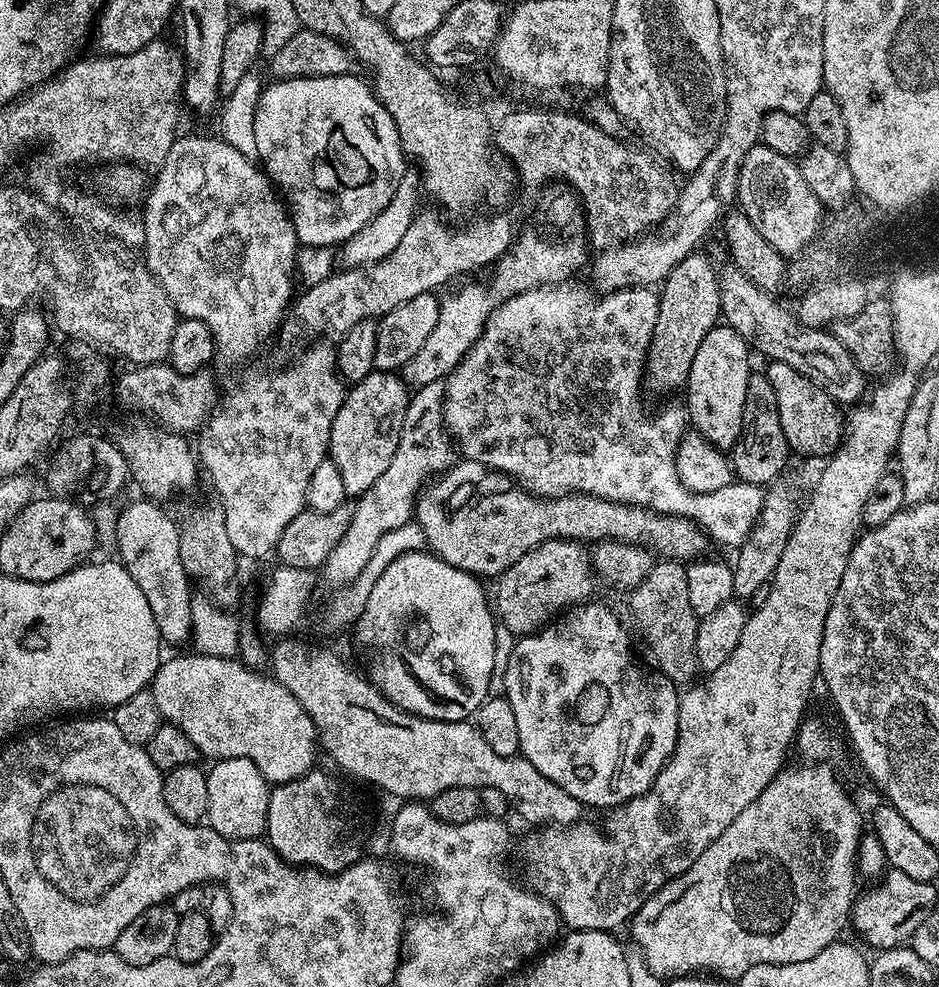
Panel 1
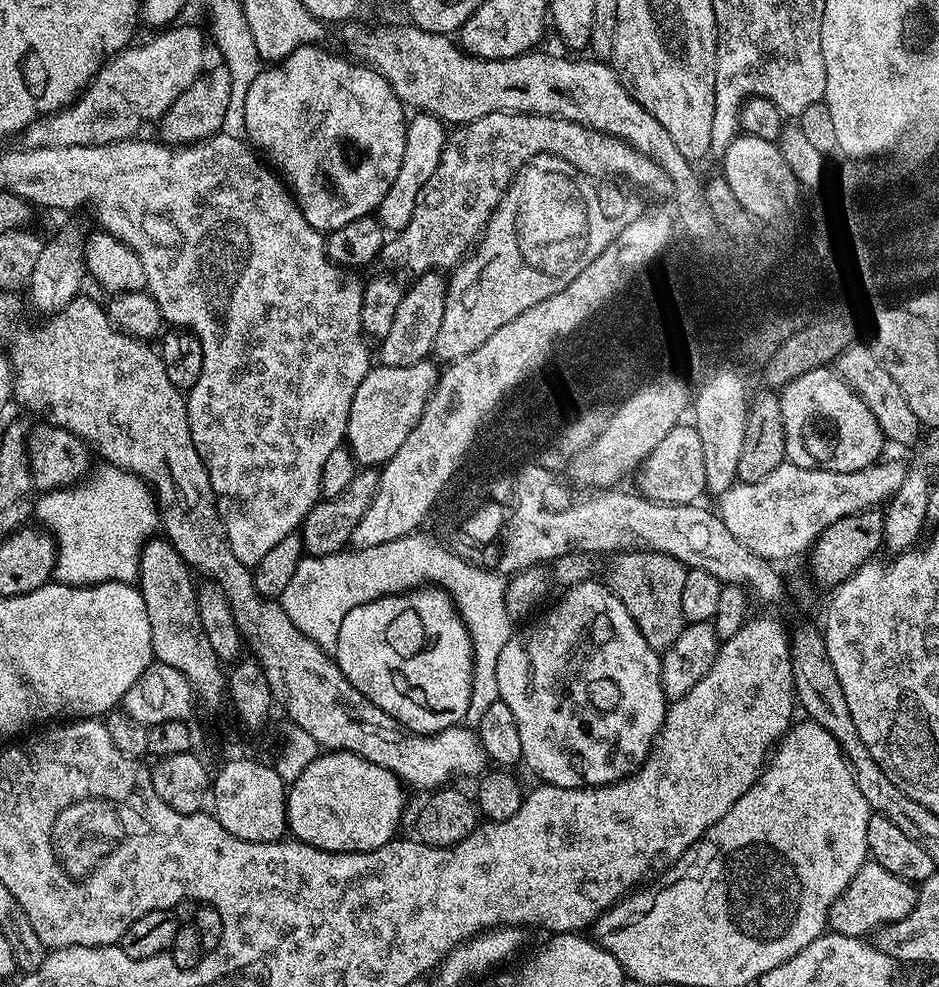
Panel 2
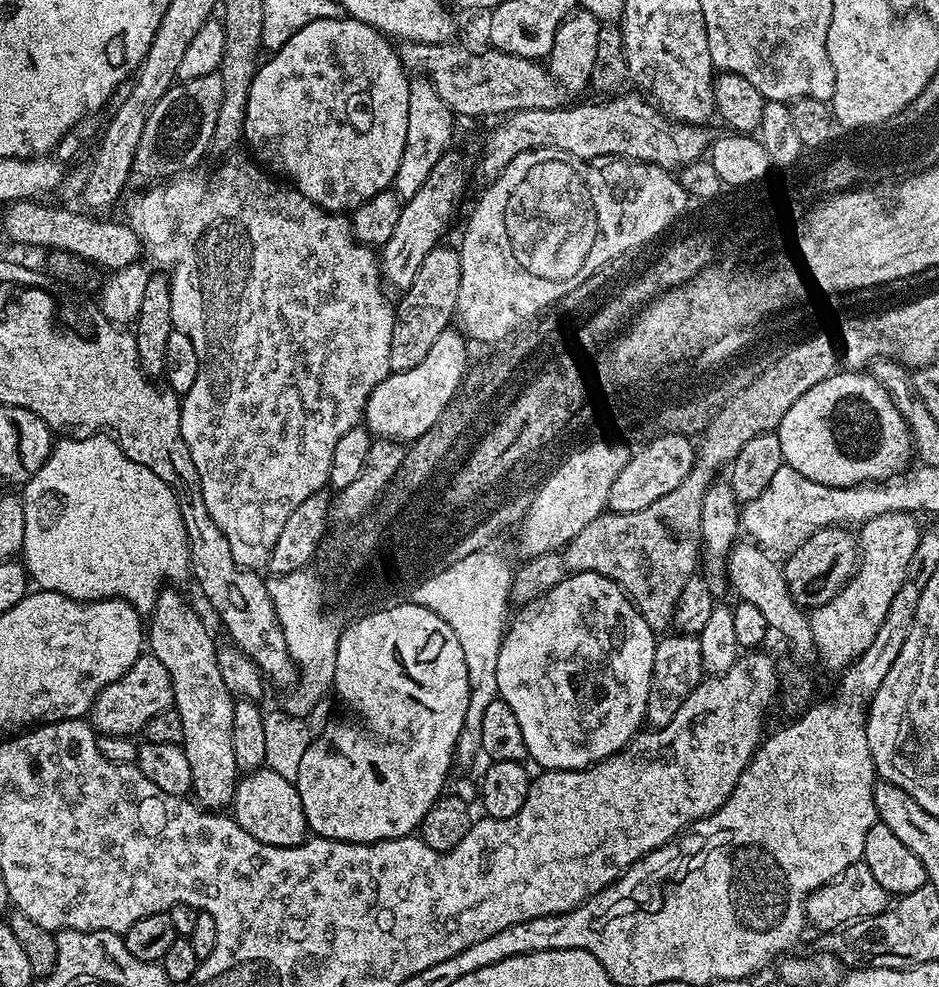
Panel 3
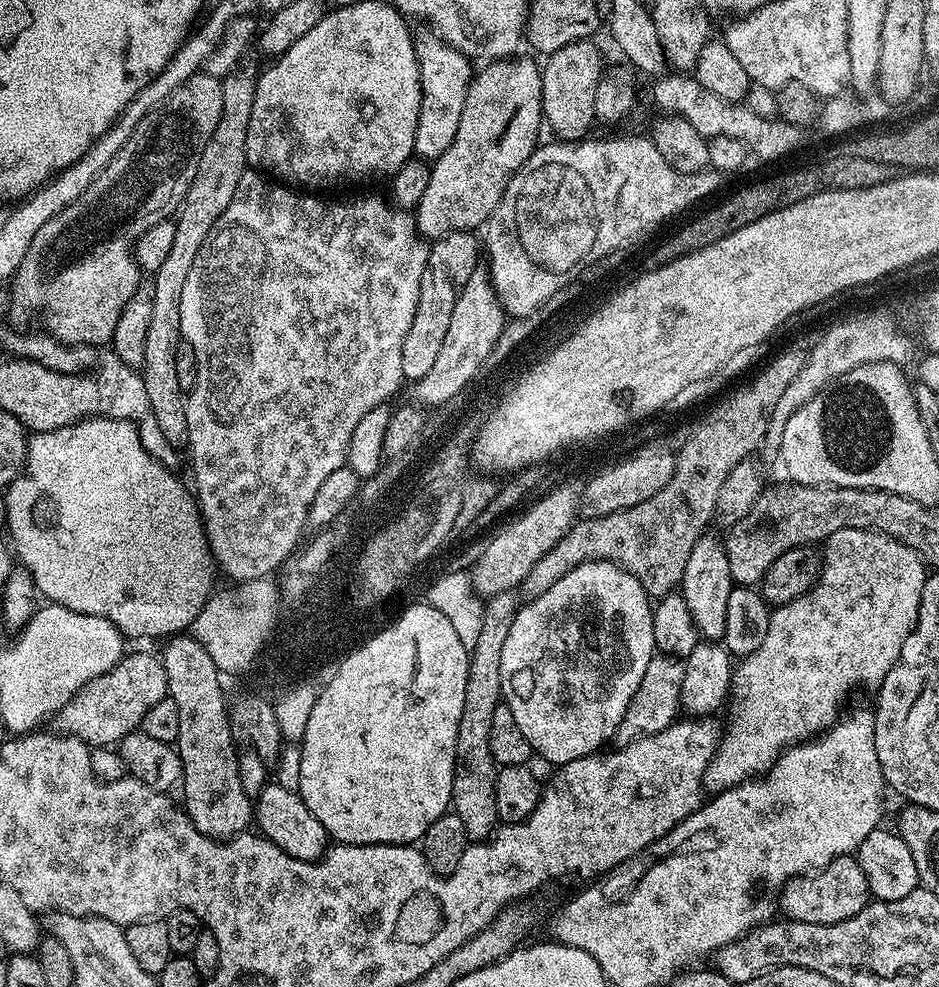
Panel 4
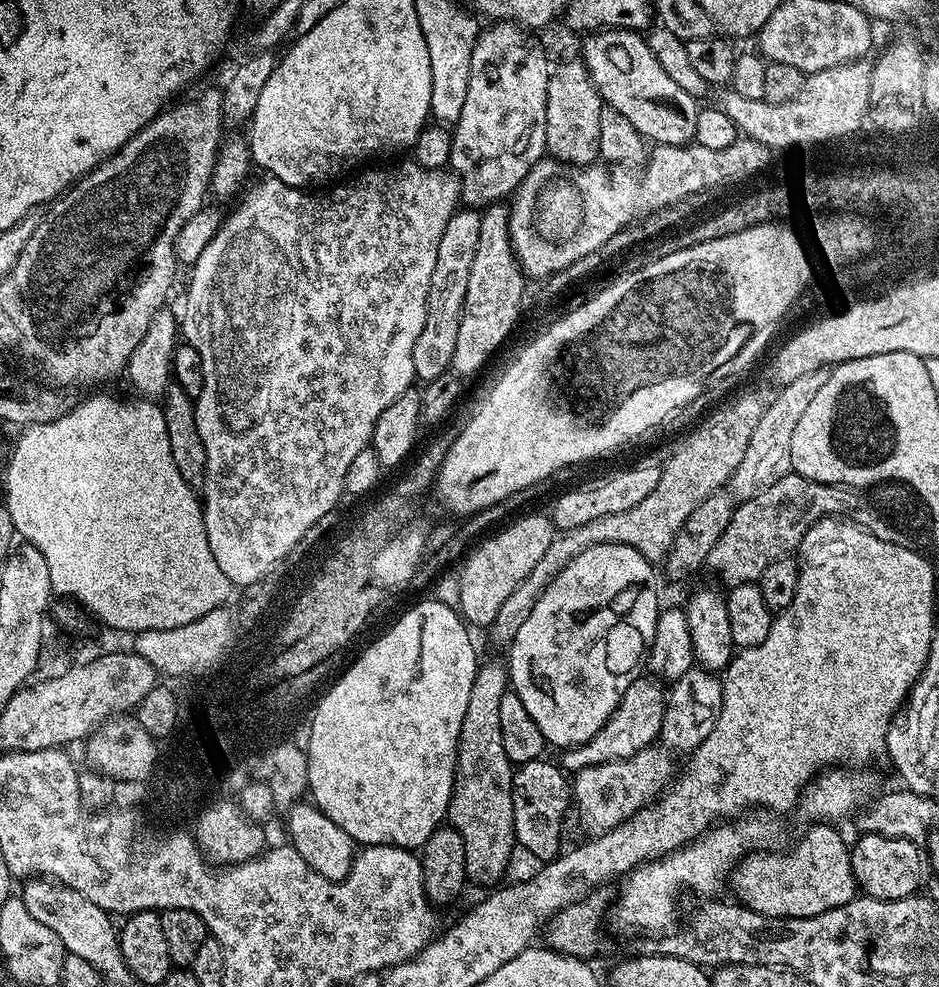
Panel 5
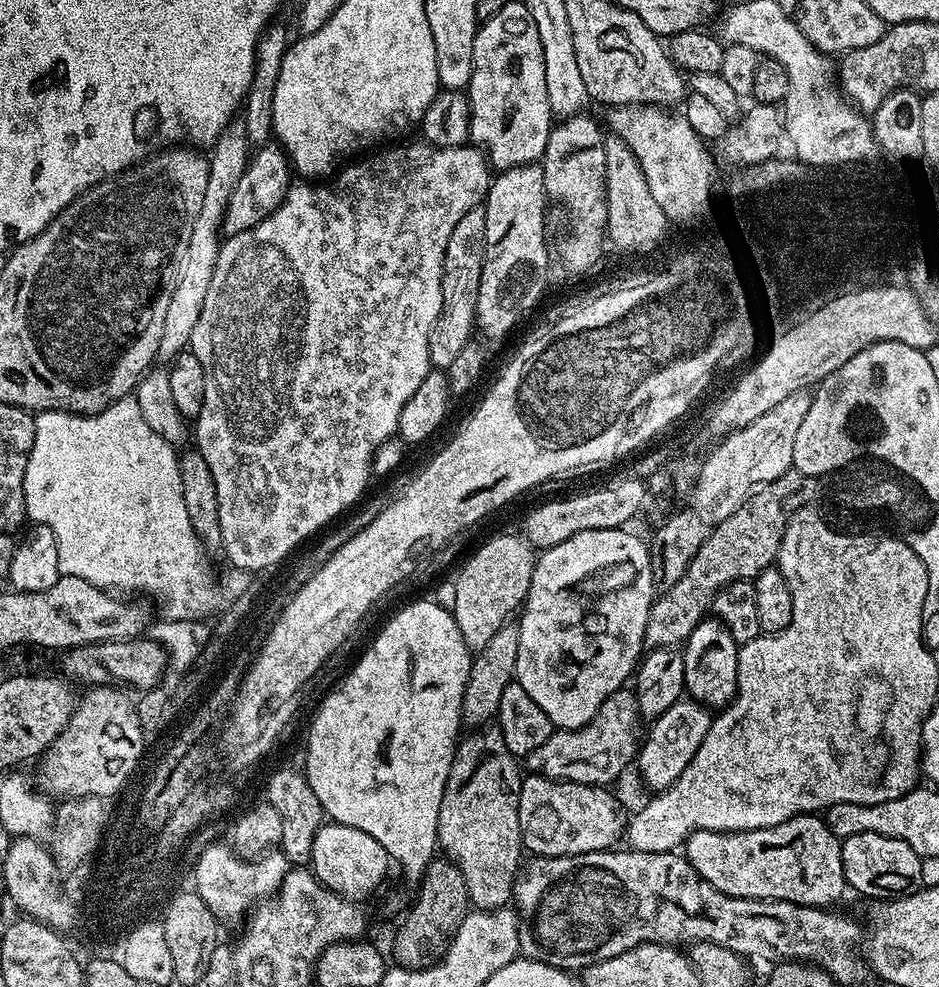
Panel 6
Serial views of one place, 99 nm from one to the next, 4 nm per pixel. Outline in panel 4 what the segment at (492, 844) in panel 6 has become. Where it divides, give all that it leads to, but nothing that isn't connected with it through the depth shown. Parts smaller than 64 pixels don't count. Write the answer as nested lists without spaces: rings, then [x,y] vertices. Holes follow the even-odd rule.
[[[514,590],[503,591],[489,597],[483,605],[482,628],[474,647],[470,650],[466,682],[466,700],[463,702],[462,717],[458,724],[458,742],[455,748],[454,778],[452,779],[451,811],[462,818],[469,837],[484,842],[498,827],[496,815],[496,773],[498,765],[490,754],[490,727],[496,705],[501,703],[502,649],[510,634],[511,623],[517,616],[522,603],[521,595]]]

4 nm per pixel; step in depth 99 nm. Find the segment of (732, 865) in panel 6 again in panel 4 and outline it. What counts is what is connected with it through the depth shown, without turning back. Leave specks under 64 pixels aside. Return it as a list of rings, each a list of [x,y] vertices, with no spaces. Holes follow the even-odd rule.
[[[855,855],[839,856],[828,863],[819,874],[796,876],[780,892],[779,911],[787,919],[798,922],[814,922],[815,924],[833,924],[846,918],[854,918],[870,903],[870,893],[866,874],[862,874],[862,866],[856,861]]]

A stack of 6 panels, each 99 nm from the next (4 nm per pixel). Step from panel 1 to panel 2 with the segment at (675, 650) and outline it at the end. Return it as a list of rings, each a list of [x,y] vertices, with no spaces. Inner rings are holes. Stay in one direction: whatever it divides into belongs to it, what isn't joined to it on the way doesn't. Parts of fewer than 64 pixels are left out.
[[[624,550],[613,555],[611,560],[610,587],[622,606],[626,606],[630,618],[634,618],[642,638],[657,650],[671,646],[686,623],[682,614],[682,586],[686,586],[688,569],[673,556],[649,550]]]

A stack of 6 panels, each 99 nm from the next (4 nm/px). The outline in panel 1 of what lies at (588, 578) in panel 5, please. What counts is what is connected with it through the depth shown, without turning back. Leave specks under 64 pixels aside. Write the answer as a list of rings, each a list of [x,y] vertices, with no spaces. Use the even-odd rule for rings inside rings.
[[[592,603],[575,605],[539,632],[515,641],[506,666],[504,695],[514,706],[522,755],[581,806],[611,810],[646,794],[671,758],[678,738],[681,693],[667,676],[647,676],[632,661],[623,622],[606,605]]]

